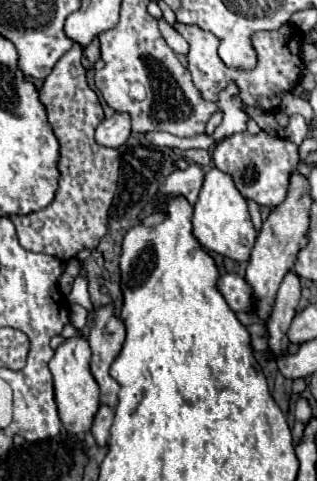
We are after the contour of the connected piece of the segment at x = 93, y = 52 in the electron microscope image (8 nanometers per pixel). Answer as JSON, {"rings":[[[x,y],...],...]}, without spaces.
{"rings":[[[95,39],[95,41],[93,41],[93,43],[83,51],[83,55],[85,55],[85,67],[91,69],[93,63],[99,59],[99,41]]]}

